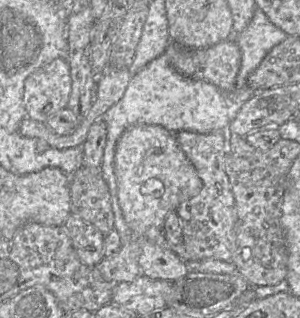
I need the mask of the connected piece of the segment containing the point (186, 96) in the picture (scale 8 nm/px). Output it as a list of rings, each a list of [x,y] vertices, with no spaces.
[[[165,53],[131,76],[123,96],[100,118],[106,126],[106,141],[99,171],[108,186],[113,216],[122,214],[114,173],[115,146],[127,128],[147,124],[162,126],[172,133],[191,131],[207,134],[227,131],[232,119],[233,112],[227,95],[214,84],[179,73],[172,67]]]

